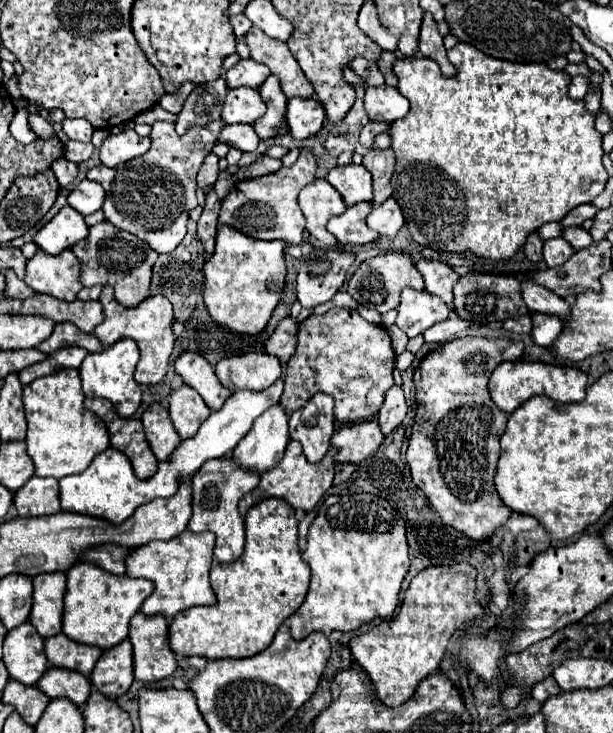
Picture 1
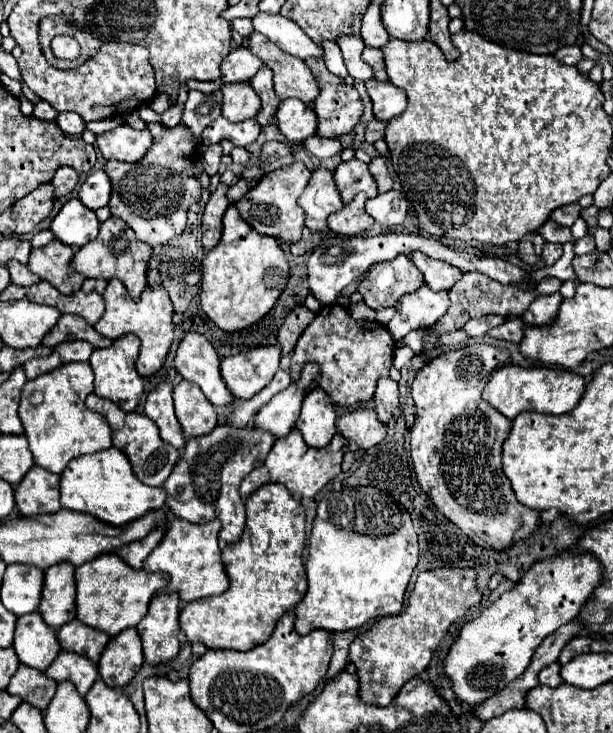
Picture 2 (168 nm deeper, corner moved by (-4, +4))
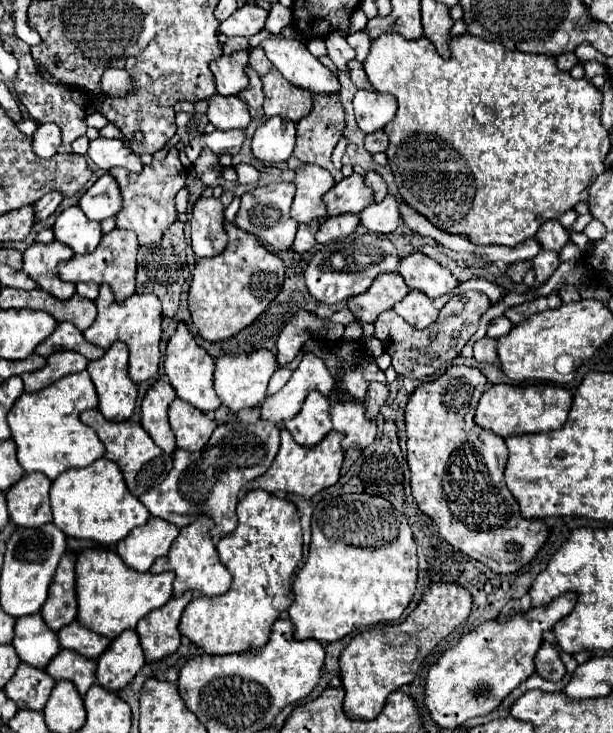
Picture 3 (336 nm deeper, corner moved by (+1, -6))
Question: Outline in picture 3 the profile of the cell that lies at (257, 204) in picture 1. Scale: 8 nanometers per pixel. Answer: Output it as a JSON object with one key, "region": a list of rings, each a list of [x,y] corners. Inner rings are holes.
{"region":[[[285,181],[271,183],[271,185],[265,185],[265,187],[257,187],[257,189],[245,193],[241,197],[241,207],[239,207],[235,225],[249,231],[261,243],[265,243],[267,247],[271,247],[275,251],[289,249],[293,245],[293,239],[295,239],[295,233],[297,233],[297,221],[291,219],[291,215],[289,215],[293,195],[295,195],[295,185],[285,183]]]}

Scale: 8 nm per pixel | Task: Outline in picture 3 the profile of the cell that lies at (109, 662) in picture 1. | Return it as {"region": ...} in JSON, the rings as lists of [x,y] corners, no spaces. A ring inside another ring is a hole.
{"region":[[[135,629],[115,637],[107,651],[97,659],[97,681],[109,691],[123,689],[143,667],[145,657]]]}

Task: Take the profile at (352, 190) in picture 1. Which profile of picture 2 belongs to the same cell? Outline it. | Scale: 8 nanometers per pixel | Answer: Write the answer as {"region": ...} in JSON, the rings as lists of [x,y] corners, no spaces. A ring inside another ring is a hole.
{"region":[[[352,159],[352,161],[346,161],[346,163],[342,161],[334,171],[334,179],[336,179],[338,191],[340,191],[340,197],[342,197],[344,203],[350,203],[352,197],[360,191],[364,191],[368,197],[378,195],[376,181],[370,175],[368,165],[358,161],[358,159]]]}

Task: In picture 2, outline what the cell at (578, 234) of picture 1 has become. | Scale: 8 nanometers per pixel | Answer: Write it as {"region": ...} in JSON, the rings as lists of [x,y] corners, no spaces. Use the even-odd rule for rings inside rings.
{"region":[[[548,219],[538,233],[546,241],[552,241],[552,243],[574,243],[576,241],[574,235],[572,235],[572,231],[570,231],[570,227],[562,227],[556,221],[552,221],[552,219]]]}

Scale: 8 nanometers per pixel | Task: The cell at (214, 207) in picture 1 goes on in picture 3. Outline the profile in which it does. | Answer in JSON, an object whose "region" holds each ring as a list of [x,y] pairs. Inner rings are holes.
{"region":[[[225,197],[197,199],[191,209],[191,247],[197,257],[219,255],[227,245],[227,233],[223,229]]]}

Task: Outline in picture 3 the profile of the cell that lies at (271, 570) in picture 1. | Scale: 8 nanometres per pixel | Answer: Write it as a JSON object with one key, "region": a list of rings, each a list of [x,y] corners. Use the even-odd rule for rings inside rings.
{"region":[[[263,489],[249,491],[237,503],[237,529],[219,539],[217,553],[227,569],[231,569],[231,589],[223,595],[193,598],[179,623],[181,635],[189,637],[207,655],[243,653],[263,647],[269,639],[271,625],[293,603],[291,575],[303,553],[303,535],[295,503]]]}

